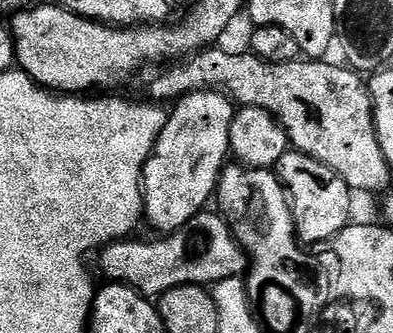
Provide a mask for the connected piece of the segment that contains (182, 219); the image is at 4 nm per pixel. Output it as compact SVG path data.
M206 89L193 91L176 100L168 112L163 133L153 147L153 155L146 161L144 173L144 218L157 233L172 233L187 226L191 220L210 206L211 200L216 196L217 183L221 179L221 172L227 166L231 148L229 134L235 116L235 103L223 91Z

